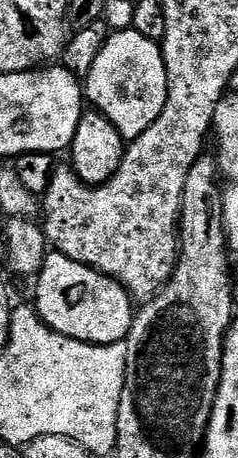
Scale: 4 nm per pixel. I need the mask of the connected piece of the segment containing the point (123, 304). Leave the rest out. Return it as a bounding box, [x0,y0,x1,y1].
[34,250,134,345]

